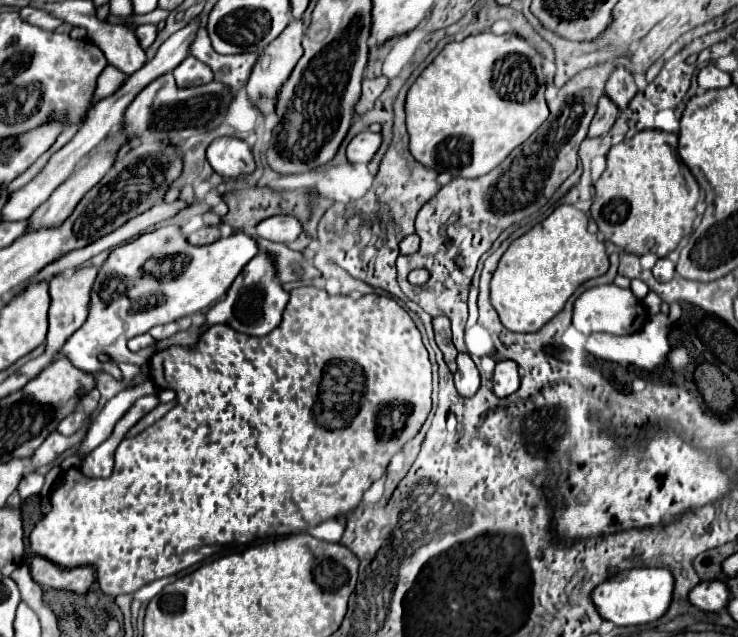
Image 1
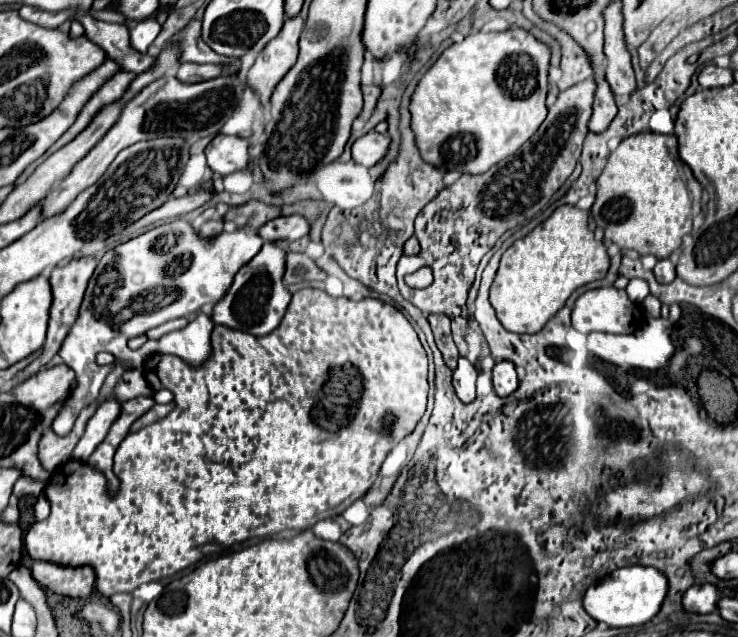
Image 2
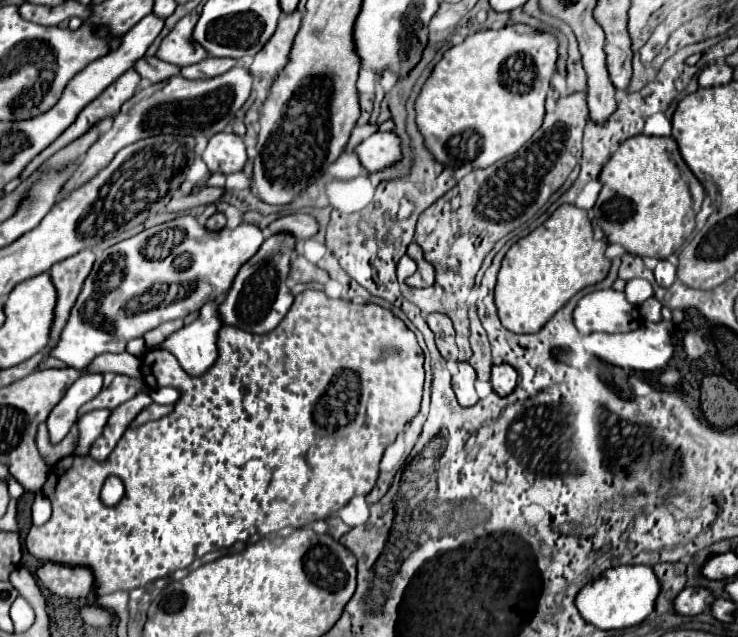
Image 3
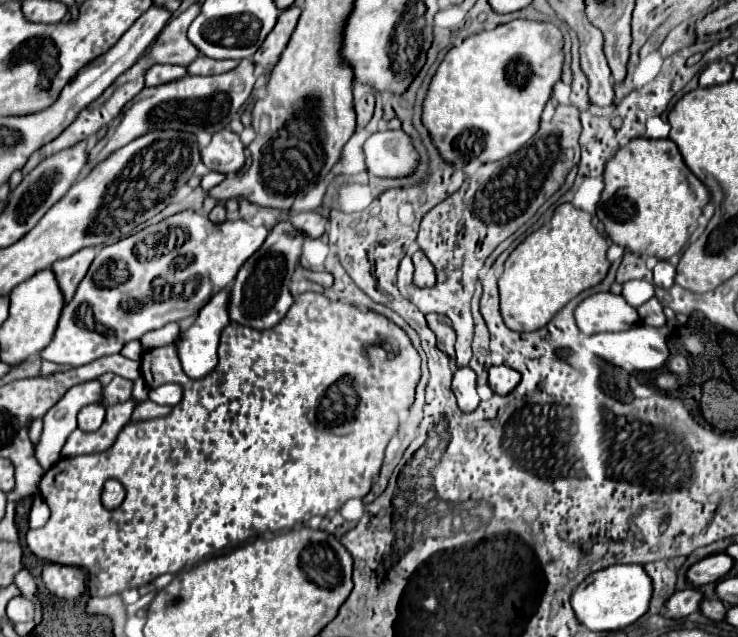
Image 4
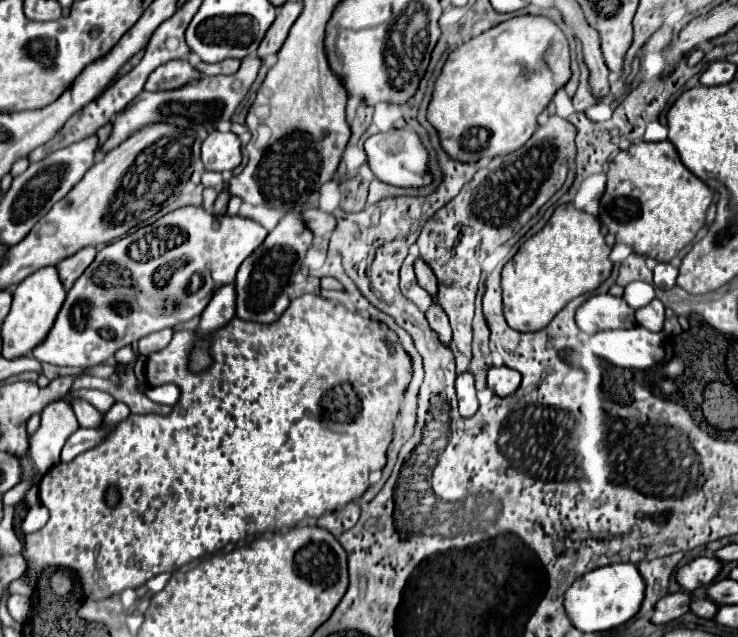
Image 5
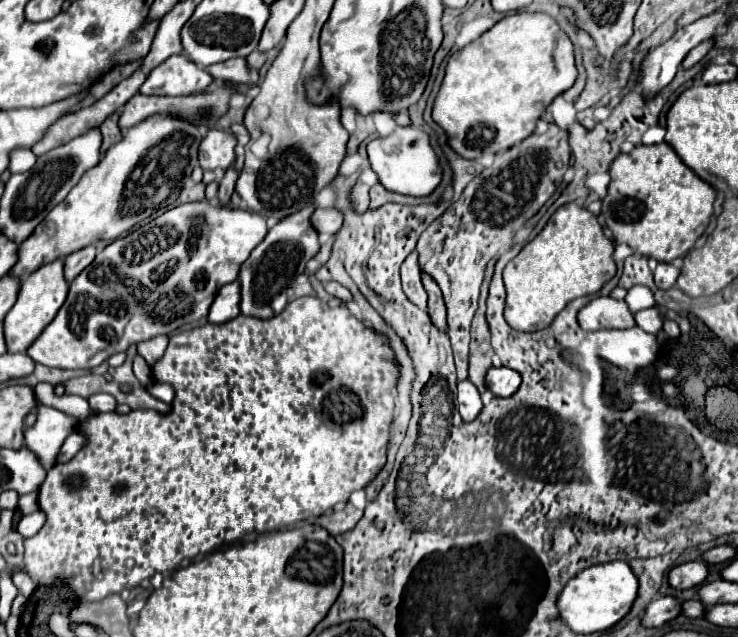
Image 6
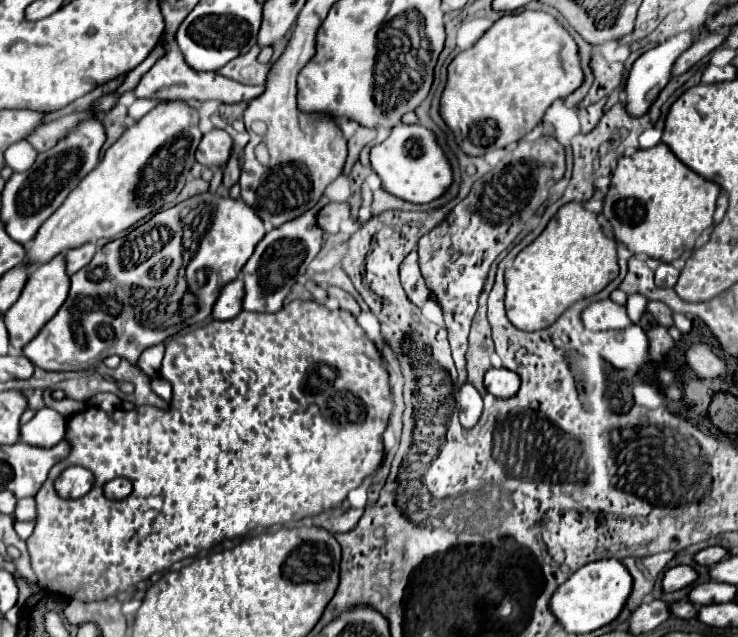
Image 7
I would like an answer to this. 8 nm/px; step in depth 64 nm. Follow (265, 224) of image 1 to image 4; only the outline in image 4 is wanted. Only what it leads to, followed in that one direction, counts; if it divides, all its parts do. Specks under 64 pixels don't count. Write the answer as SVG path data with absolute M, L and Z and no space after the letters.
M298 212L290 214L288 222L300 230L302 234L308 234L310 238L320 238L326 232L326 220L316 212Z

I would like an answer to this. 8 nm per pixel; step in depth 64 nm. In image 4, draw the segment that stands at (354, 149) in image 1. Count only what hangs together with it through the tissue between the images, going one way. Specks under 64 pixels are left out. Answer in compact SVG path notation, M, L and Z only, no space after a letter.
M402 130L376 132L364 142L366 168L374 176L398 178L414 170L418 154Z

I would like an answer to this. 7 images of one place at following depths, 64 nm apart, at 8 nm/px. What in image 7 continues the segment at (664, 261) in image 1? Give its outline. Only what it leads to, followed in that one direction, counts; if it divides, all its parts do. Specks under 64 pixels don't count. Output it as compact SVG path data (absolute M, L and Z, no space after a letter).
M660 264L658 268L656 268L656 286L660 286L660 288L672 288L674 284L676 284L676 280L678 280L678 270L672 266L672 264Z

